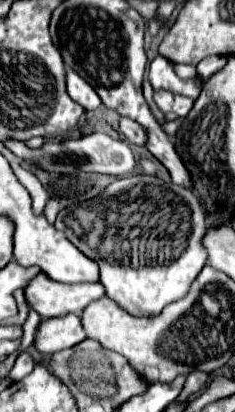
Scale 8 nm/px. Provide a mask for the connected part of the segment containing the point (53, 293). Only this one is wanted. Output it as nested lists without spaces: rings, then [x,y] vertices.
[[[39,272],[31,284],[25,288],[27,304],[41,316],[41,318],[53,318],[53,316],[65,316],[69,312],[81,314],[83,308],[101,298],[105,294],[105,288],[97,284],[63,284],[57,280],[51,280],[47,274]]]

